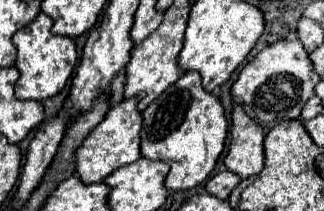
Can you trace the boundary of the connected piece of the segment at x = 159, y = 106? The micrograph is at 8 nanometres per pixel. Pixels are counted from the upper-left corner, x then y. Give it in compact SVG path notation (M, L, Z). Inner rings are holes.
M182 74L142 114L144 128L140 150L144 158L164 160L170 164L166 188L188 190L204 182L224 150L228 122L220 98L202 90L202 78L198 78L198 74Z

